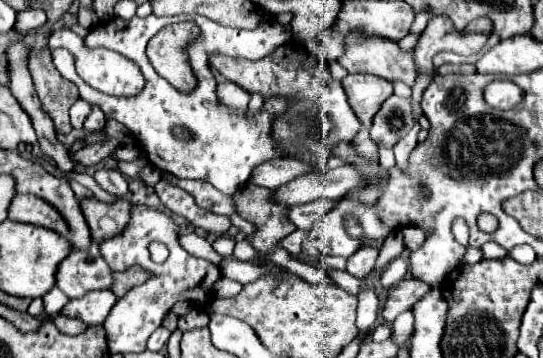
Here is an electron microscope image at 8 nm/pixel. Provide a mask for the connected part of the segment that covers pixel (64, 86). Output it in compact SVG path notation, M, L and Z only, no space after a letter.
M48 49L40 51L38 55L32 53L28 69L34 79L34 89L38 93L42 109L54 121L56 133L68 135L72 131L68 111L78 101L78 89L58 73Z

